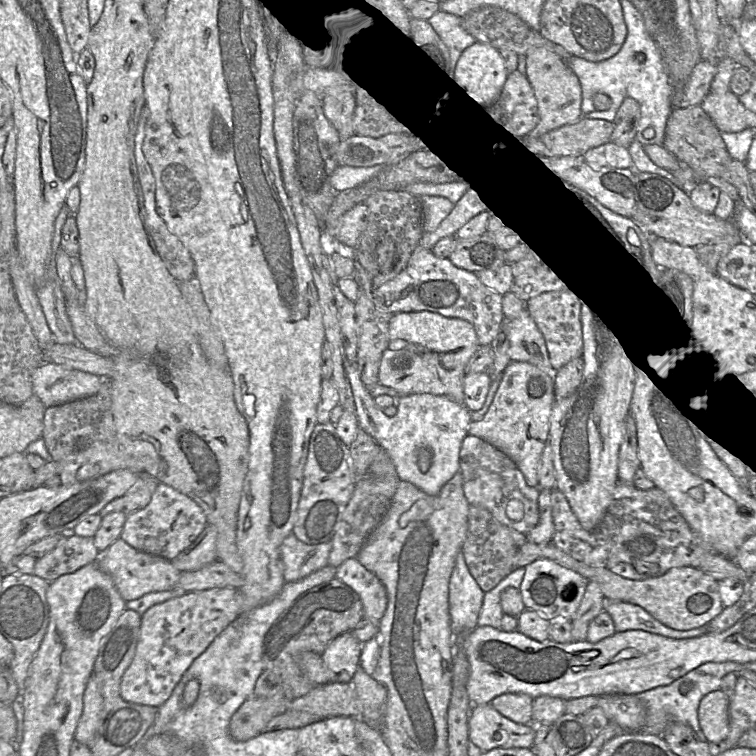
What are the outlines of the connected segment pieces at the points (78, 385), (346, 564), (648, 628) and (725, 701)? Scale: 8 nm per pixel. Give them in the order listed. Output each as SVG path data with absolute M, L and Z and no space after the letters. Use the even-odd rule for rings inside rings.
M44 362L32 374L34 394L45 408L95 394L102 383L99 376Z
M356 558L345 560L336 568L336 579L341 580L361 598L365 619L379 622L388 606L386 587L380 579L368 571Z
M604 599L604 611L607 612L613 620L615 631L645 631L648 633L660 635L672 639L694 638L707 632L708 626L692 630L675 630L667 627L640 606Z
M721 690L704 696L698 708L699 725L709 743L720 743L729 733L729 698Z

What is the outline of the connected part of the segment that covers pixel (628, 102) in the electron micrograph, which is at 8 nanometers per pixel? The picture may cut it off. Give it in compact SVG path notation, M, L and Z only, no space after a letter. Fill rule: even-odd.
M625 98L612 121L614 129L610 142L627 149L634 141L639 118L639 103L633 98Z

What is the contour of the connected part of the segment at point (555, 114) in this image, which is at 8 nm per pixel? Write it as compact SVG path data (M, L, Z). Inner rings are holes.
M537 47L527 52L525 63L524 75L533 89L539 114L538 123L529 135L543 135L581 119L581 86L566 62L554 52L544 47Z

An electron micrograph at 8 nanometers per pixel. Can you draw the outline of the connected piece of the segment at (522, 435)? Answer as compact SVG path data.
M511 361L501 376L499 389L484 419L471 422L469 433L508 455L531 487L539 485L542 454L549 442L550 416L555 401L556 369L540 369L525 361Z

